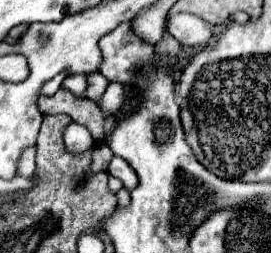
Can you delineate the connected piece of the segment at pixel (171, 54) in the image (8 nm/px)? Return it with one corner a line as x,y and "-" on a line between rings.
165,23
165,35
163,35
163,39
155,45
155,53
157,55
165,55
169,59
177,59
177,55
181,53
181,47
179,47
177,39
173,39
173,35
169,35
169,31
167,31
167,23

